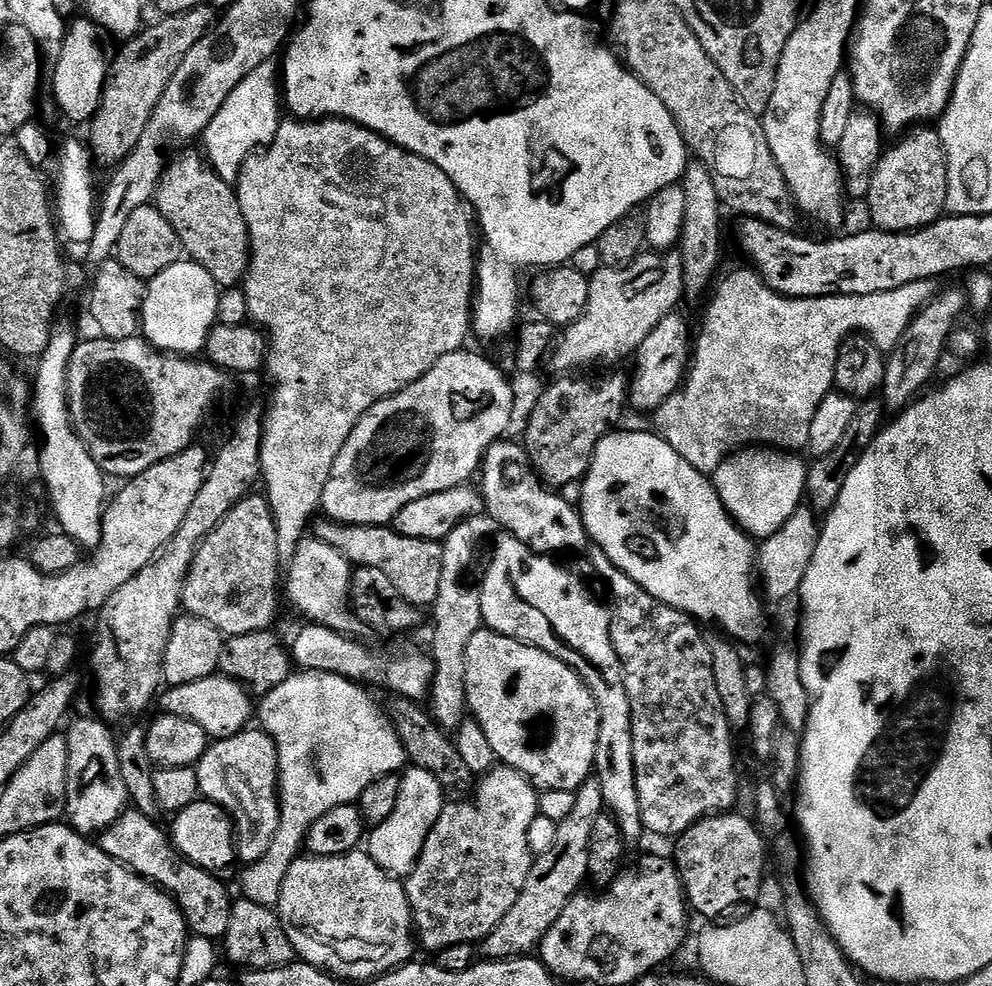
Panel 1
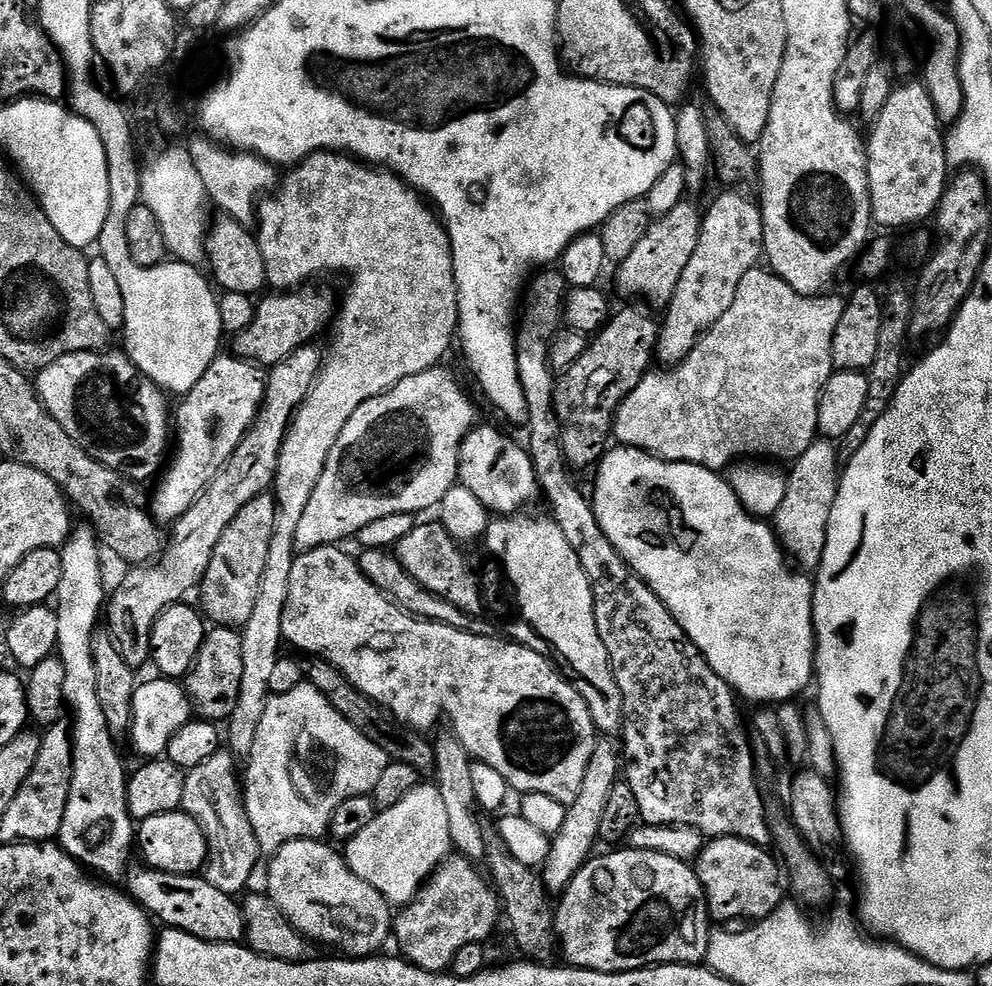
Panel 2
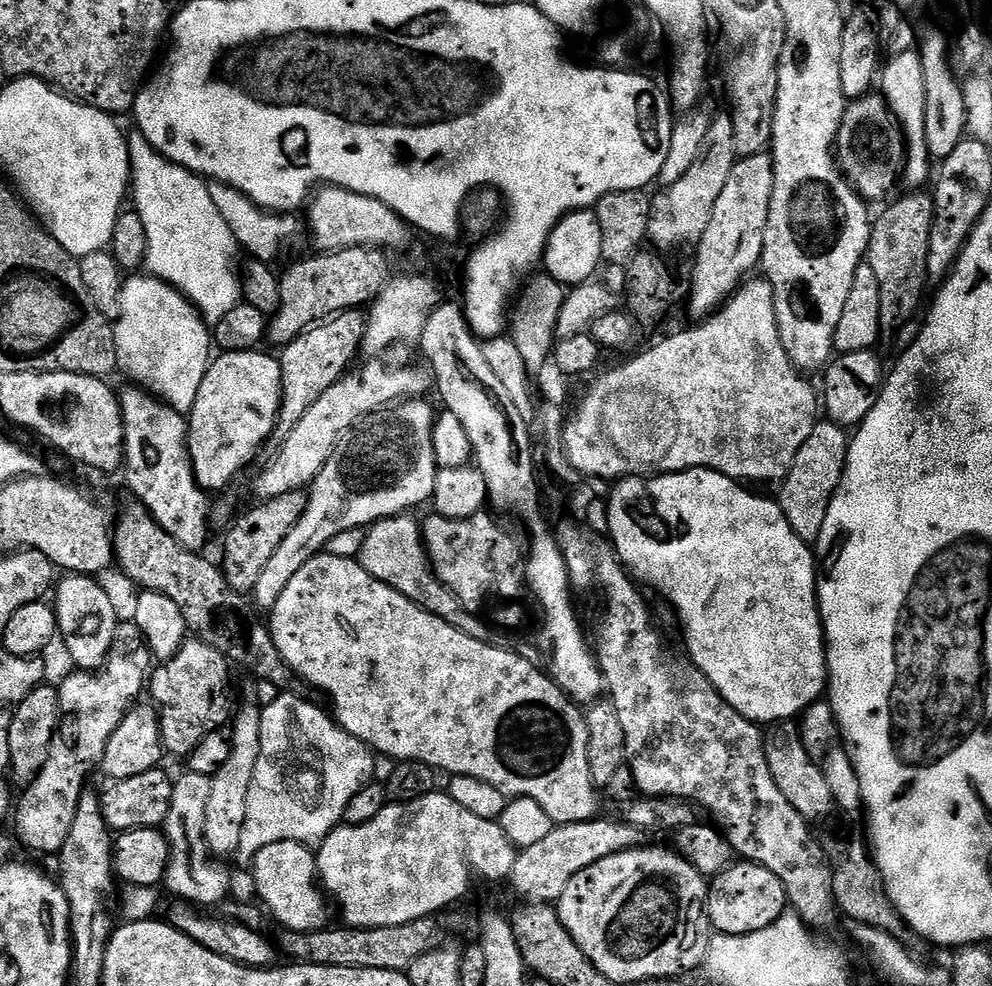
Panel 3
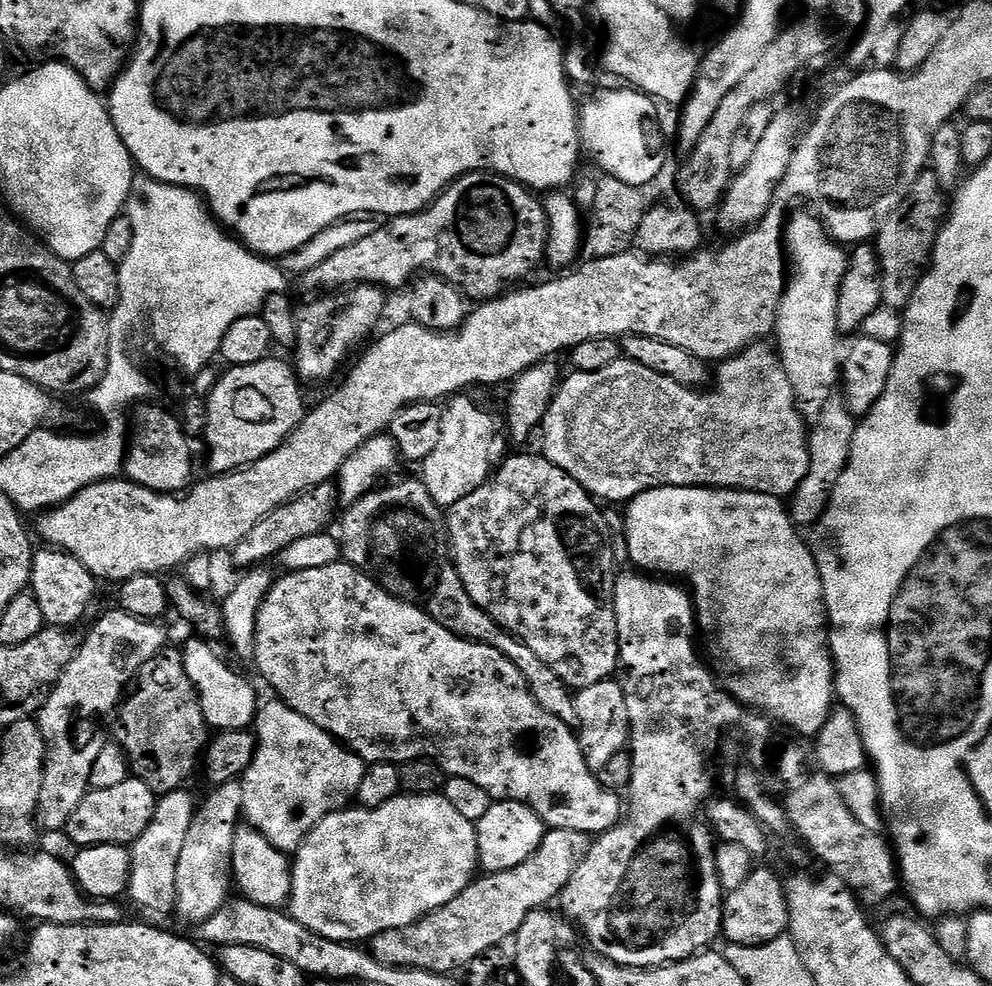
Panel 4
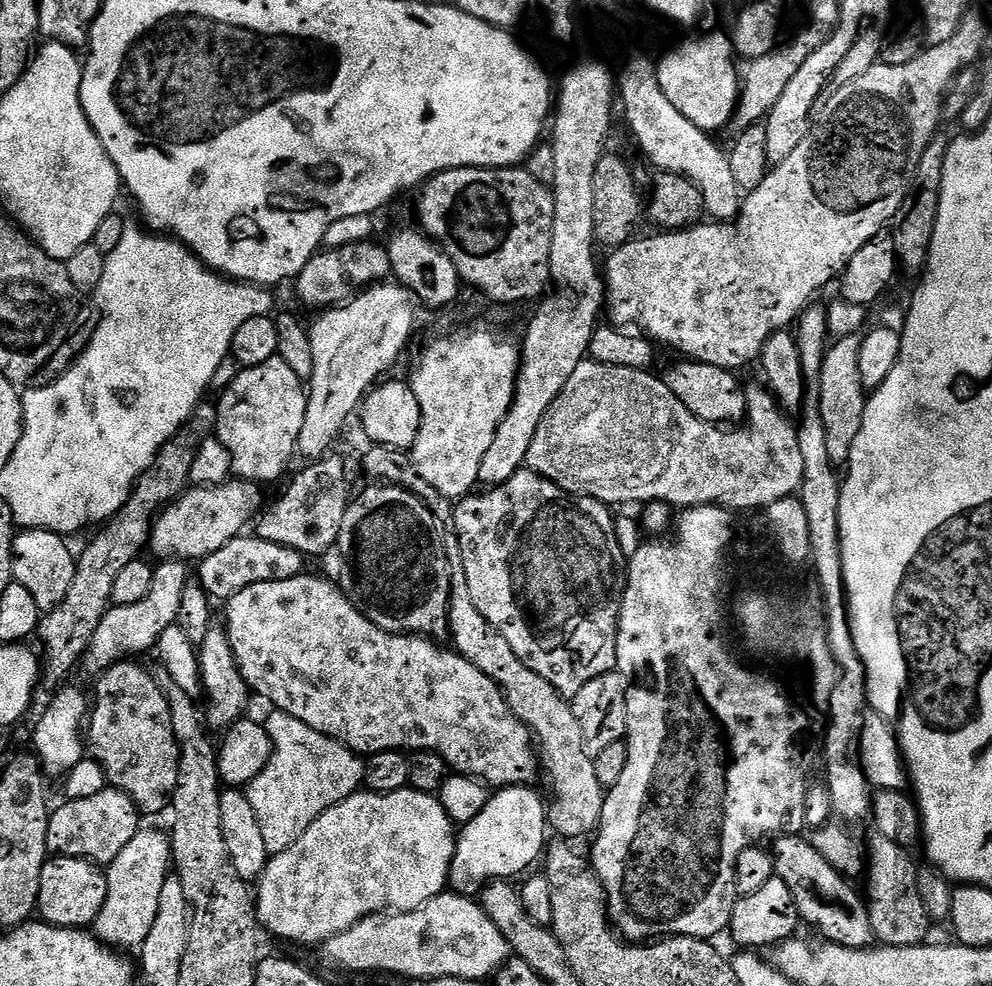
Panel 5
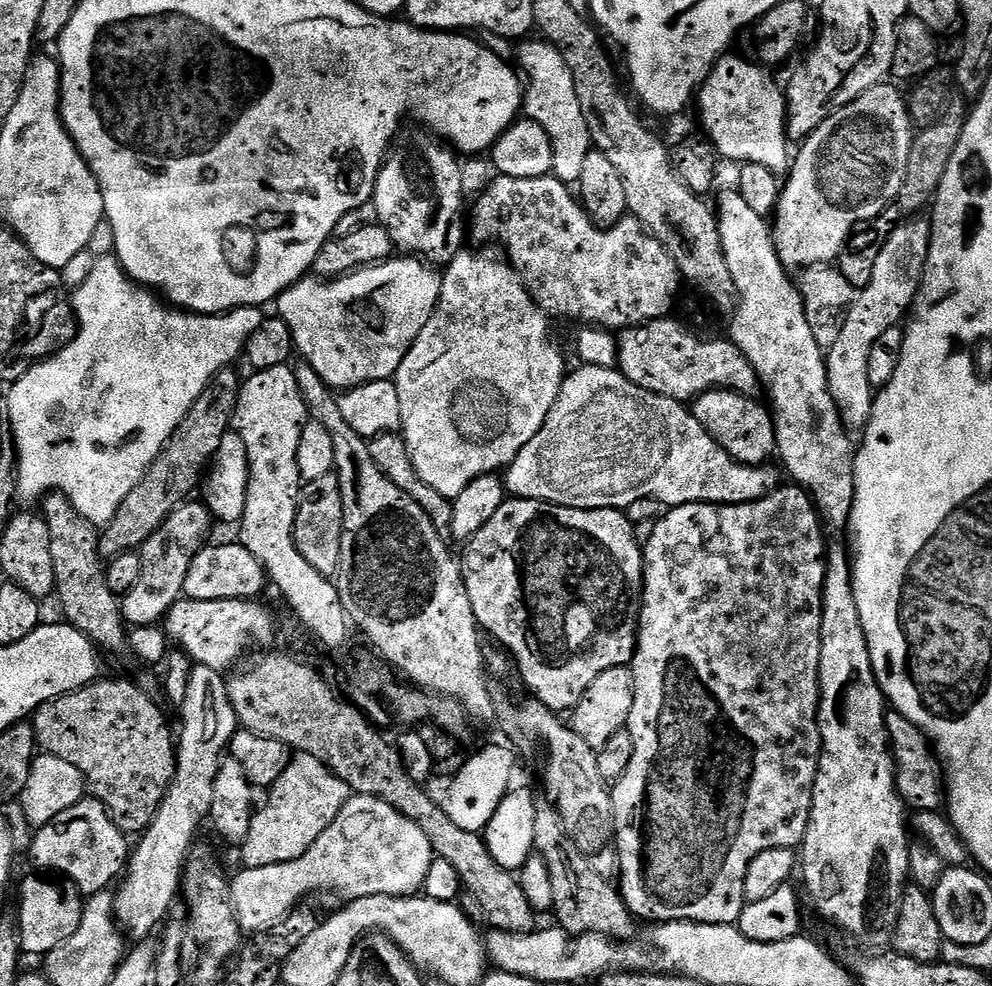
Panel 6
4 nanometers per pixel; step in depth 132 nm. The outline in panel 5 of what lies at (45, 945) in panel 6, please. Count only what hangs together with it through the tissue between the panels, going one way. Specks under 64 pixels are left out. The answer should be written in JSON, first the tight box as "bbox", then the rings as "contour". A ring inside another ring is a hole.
{"bbox":[36,856,108,929],"contour":[[[73,856],[49,858],[42,866],[42,878],[38,886],[36,910],[39,919],[46,924],[55,924],[58,928],[87,929],[95,925],[106,902],[107,889],[108,877],[101,865]]]}

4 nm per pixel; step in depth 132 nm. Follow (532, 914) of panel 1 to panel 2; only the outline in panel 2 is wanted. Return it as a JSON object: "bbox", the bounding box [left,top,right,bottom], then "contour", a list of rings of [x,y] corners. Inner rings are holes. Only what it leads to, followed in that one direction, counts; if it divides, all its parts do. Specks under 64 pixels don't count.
{"bbox":[542,738,622,894],"contour":[[[608,738],[597,739],[593,753],[590,754],[590,763],[586,766],[586,775],[582,778],[582,787],[578,789],[578,798],[567,805],[566,822],[562,822],[562,830],[551,837],[548,857],[542,865],[542,881],[549,893],[563,894],[570,886],[574,874],[578,874],[578,870],[582,870],[584,863],[594,855],[592,847],[600,840],[603,810],[610,798],[610,790],[614,790],[622,772],[622,760],[618,755],[617,745],[615,748],[612,743]]]}

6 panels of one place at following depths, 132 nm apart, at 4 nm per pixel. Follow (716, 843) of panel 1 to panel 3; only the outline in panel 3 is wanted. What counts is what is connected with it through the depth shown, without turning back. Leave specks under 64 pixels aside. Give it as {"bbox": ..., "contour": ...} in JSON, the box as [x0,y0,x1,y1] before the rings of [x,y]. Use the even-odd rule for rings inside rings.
{"bbox":[708,862,789,936],"contour":[[[734,862],[722,874],[711,877],[708,885],[708,920],[722,936],[741,936],[766,930],[789,907],[788,891],[778,882],[778,874],[766,866]]]}

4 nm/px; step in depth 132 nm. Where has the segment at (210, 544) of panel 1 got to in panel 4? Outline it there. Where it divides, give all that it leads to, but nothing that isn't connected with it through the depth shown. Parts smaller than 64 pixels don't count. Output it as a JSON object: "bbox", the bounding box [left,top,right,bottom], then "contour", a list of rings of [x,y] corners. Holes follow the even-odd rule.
{"bbox":[230,483,338,570],"contour":[[[335,483],[316,484],[311,490],[301,492],[299,496],[278,506],[275,512],[266,514],[266,518],[262,518],[262,522],[258,522],[258,526],[254,526],[254,530],[250,530],[246,538],[242,538],[242,542],[235,544],[230,550],[233,562],[240,570],[247,570],[263,565],[271,556],[272,559],[279,557],[280,551],[290,546],[290,542],[325,531],[336,512],[336,504],[338,505],[338,488]]]}

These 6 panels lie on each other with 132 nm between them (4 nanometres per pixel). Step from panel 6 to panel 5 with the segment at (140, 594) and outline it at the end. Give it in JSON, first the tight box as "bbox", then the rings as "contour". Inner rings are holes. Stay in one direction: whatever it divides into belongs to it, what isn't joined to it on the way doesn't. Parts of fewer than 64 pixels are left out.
{"bbox":[86,560,190,670],"contour":[[[160,560],[155,565],[154,582],[150,594],[134,606],[112,606],[102,618],[98,630],[88,647],[86,664],[95,670],[109,668],[111,664],[121,663],[125,658],[132,658],[135,652],[148,652],[157,647],[162,630],[177,623],[181,609],[182,592],[190,579],[189,565],[183,560]]]}

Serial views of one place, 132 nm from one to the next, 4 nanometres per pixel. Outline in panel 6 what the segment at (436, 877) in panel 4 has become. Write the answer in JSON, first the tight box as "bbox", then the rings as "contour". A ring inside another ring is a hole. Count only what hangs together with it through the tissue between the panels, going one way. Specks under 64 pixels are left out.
{"bbox":[231,794,433,933],"contour":[[[353,794],[346,806],[342,806],[338,818],[334,818],[334,822],[330,822],[330,826],[326,826],[326,830],[318,834],[318,842],[314,842],[314,846],[310,846],[306,854],[290,862],[278,862],[274,866],[241,867],[240,873],[231,877],[232,905],[236,911],[236,921],[240,923],[241,933],[265,932],[283,916],[288,915],[297,904],[312,898],[308,896],[315,892],[329,892],[330,895],[337,896],[340,902],[370,898],[374,894],[414,896],[423,889],[433,859],[430,838],[426,838],[426,830],[422,830],[416,820],[406,818],[406,814],[402,814],[385,800]]]}

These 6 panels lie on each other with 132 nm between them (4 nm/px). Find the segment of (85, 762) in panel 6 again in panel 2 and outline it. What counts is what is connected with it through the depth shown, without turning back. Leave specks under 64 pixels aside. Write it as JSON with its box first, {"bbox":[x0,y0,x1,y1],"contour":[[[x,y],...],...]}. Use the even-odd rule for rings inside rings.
{"bbox":[186,626,242,722],"contour":[[[223,626],[209,627],[204,634],[202,650],[186,677],[186,691],[188,699],[194,705],[195,715],[199,719],[213,722],[220,722],[231,716],[238,702],[241,686],[242,642],[240,632],[235,628]]]}

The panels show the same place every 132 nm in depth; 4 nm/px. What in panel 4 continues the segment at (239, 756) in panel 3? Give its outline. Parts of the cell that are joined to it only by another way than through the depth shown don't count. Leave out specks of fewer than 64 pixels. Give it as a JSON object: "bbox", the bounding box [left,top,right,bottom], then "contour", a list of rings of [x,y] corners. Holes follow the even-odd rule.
{"bbox":[174,782,242,926],"contour":[[[239,782],[217,784],[212,793],[205,798],[196,809],[196,816],[190,822],[190,830],[186,834],[186,843],[182,846],[182,854],[178,858],[176,871],[176,895],[174,897],[174,912],[184,920],[189,920],[192,926],[199,926],[210,914],[214,914],[223,904],[227,904],[234,888],[232,875],[232,851],[234,850],[234,834],[242,820],[242,786]]]}

